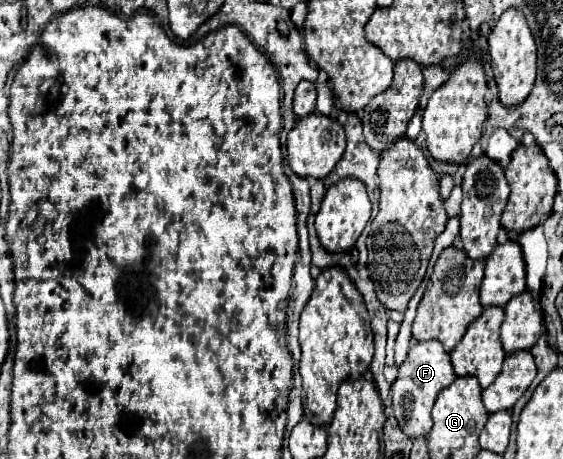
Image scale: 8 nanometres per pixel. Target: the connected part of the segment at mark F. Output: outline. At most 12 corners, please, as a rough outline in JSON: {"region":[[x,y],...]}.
{"region":[[421,341],[391,385],[409,437],[431,431],[431,409],[455,371],[441,341]]}

